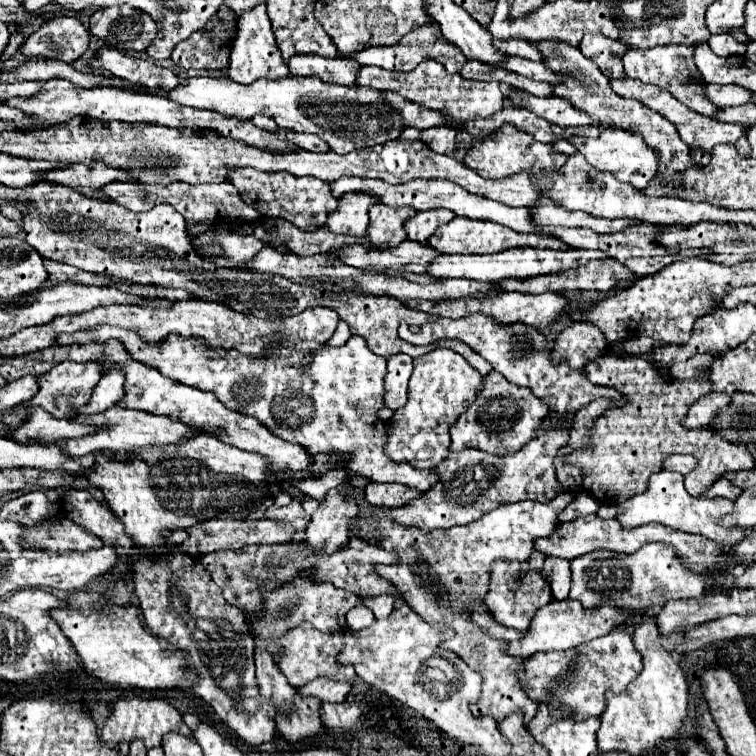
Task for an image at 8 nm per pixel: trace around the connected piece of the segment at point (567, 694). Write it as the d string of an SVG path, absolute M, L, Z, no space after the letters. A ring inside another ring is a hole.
M622 628L612 630L608 636L596 638L592 642L580 644L572 650L564 650L564 652L538 652L534 656L530 656L524 662L524 670L520 670L520 684L524 686L526 694L536 700L536 702L546 702L548 698L552 702L560 702L562 706L570 706L574 710L574 714L568 712L560 712L562 716L574 716L574 718L590 718L590 716L600 716L604 712L606 706L606 692L622 692L642 670L642 658L640 654L636 654L634 650L634 642L632 636L628 632L624 632Z

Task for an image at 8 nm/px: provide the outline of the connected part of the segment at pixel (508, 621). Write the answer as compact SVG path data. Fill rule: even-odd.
M532 550L530 558L522 564L508 562L508 560L498 560L492 564L492 582L490 582L490 590L484 598L484 604L488 606L488 610L500 624L512 626L516 630L526 630L530 626L530 620L536 614L536 610L540 606L546 606L548 602L552 602L552 590L542 576L542 566L544 566L546 558L548 558L546 554Z

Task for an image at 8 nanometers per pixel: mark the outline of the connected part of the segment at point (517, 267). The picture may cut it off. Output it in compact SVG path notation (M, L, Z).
M504 250L500 254L440 254L430 264L426 274L434 278L470 278L478 282L500 282L504 278L532 278L540 274L556 274L564 272L568 268L578 268L586 258L590 258L590 252L584 250Z

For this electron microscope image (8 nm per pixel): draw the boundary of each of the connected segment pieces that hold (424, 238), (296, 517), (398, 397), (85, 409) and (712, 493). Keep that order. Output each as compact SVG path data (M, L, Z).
M436 208L436 210L426 210L426 212L418 212L416 218L410 218L404 222L408 240L414 240L418 244L428 244L428 238L436 232L436 228L440 224L448 224L456 214L452 214L452 210L444 210L444 208Z
M292 498L292 502L288 506L282 506L282 508L276 504L268 504L264 518L290 524L294 528L292 542L302 542L306 538L306 528L310 524L310 516L304 512L300 498Z
M396 354L388 358L388 372L384 376L384 402L388 408L396 410L406 402L408 380L412 374L412 358Z
M110 370L102 376L102 380L94 388L94 396L90 404L82 406L78 414L98 414L104 412L106 408L114 406L122 398L122 384L124 384L124 374L120 370Z
M720 478L706 492L702 492L700 498L728 498L728 500L736 500L740 496L740 492L742 490L738 486L732 486L730 480Z

